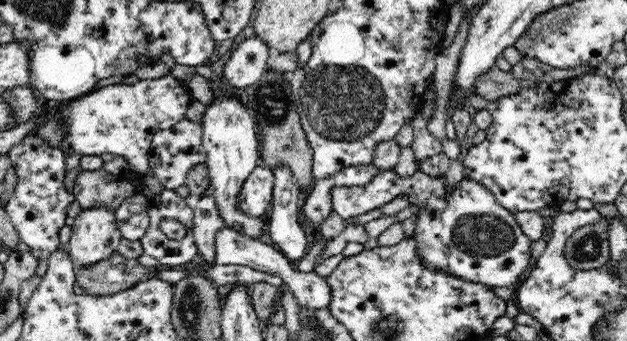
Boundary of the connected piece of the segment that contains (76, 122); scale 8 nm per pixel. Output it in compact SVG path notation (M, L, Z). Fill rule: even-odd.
M168 73L157 80L141 80L133 86L113 84L104 88L97 88L93 94L87 94L70 101L63 102L53 109L49 117L57 118L62 126L63 139L67 142L69 150L83 156L99 156L103 154L115 154L125 157L129 164L129 170L138 173L146 173L150 168L150 145L153 136L160 130L173 128L177 122L185 119L185 112L189 102L192 100L189 89L185 83L176 80L171 73Z

